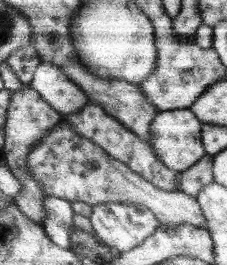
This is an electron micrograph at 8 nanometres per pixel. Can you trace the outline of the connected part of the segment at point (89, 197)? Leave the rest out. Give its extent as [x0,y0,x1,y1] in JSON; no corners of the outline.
[27,120,206,229]

